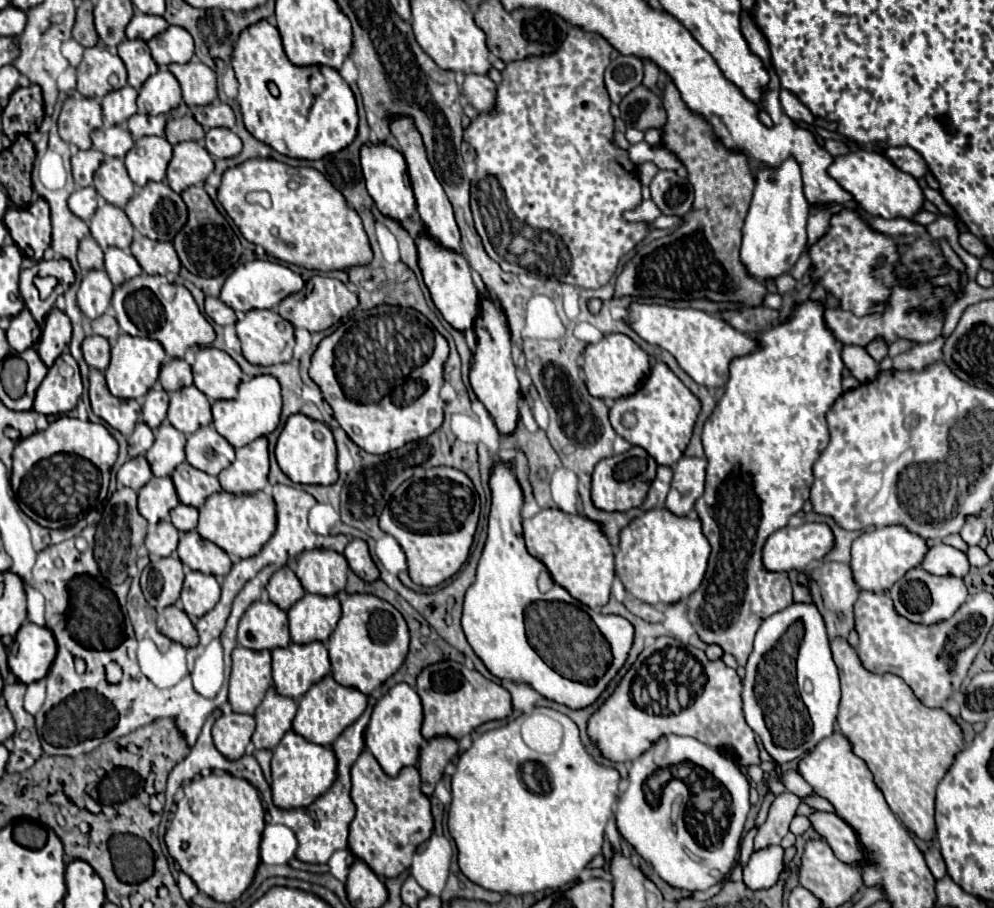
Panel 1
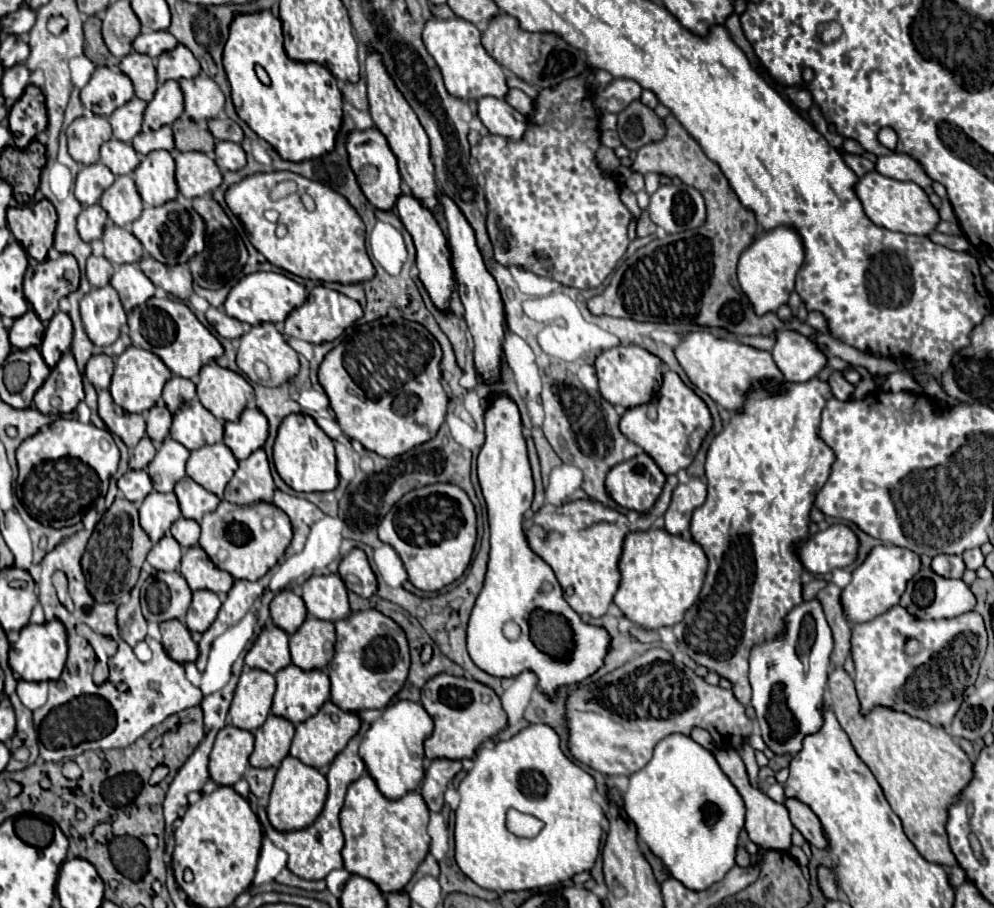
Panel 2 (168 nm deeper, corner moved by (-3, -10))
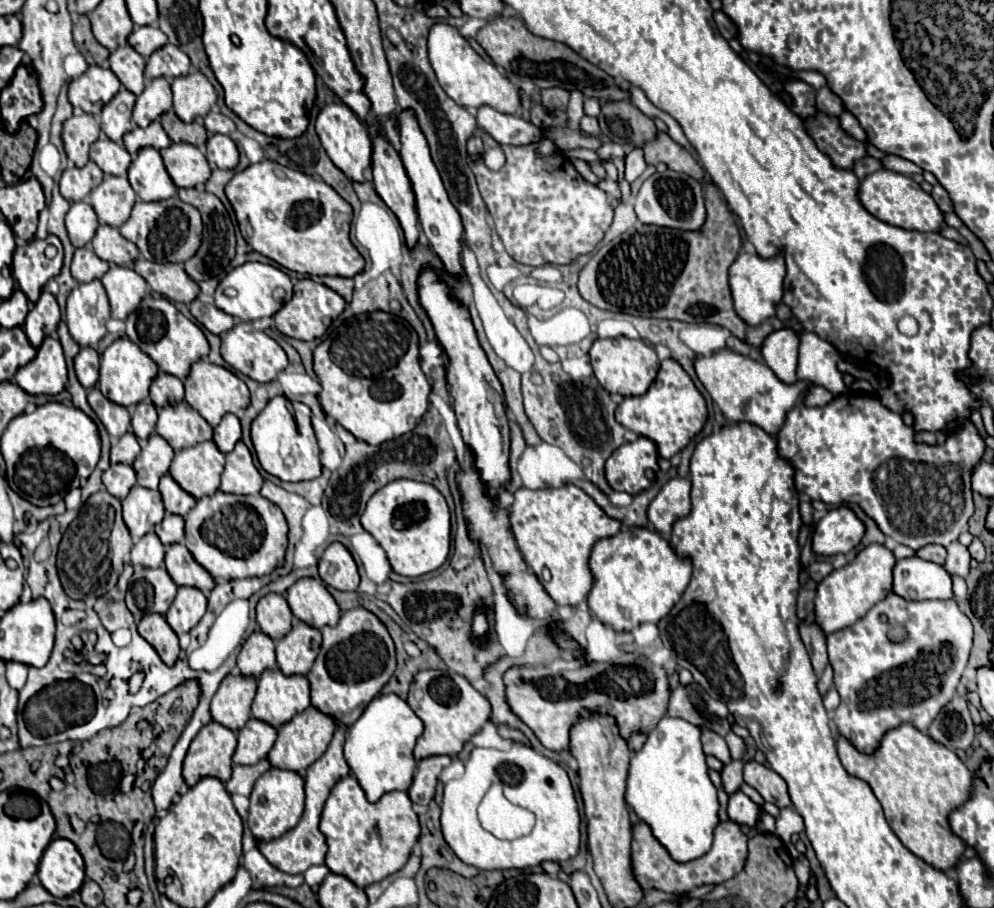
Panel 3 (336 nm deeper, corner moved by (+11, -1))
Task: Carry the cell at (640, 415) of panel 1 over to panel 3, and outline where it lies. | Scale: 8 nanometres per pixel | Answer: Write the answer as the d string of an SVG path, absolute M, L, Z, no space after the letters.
M664 359L660 363L658 375L644 395L626 397L616 409L616 421L622 427L654 441L662 459L670 459L672 455L682 451L690 443L690 439L700 433L706 423L706 417L708 411L704 397L694 387L692 379L684 373L684 369L672 359Z

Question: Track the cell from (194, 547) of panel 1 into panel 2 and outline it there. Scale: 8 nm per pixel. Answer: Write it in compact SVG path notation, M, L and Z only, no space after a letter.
M192 546L182 556L182 576L186 578L190 590L212 590L212 592L228 592L232 588L234 578L216 568L208 554L200 546Z

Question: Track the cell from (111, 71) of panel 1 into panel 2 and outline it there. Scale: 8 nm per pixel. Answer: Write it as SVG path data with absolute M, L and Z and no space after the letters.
M96 68L90 82L80 92L84 108L106 118L132 98L134 86L130 78L116 68Z

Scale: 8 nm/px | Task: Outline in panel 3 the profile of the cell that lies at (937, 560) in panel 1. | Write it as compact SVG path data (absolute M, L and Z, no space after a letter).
M926 545L922 549L916 551L916 555L924 561L932 561L932 563L938 563L938 565L944 565L944 559L946 559L946 549L942 545Z

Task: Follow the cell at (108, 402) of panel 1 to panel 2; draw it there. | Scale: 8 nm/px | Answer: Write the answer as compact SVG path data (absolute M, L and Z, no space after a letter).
M108 390L98 392L98 414L108 430L118 434L128 448L134 448L146 434L146 422L142 414L130 414L116 406Z

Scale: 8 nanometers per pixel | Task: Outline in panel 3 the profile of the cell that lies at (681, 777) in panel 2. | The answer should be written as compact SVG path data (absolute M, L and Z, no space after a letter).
M662 717L640 751L630 759L626 781L626 805L644 821L676 863L688 863L706 855L718 827L720 801L710 781L706 755L700 745L700 729L678 717Z

